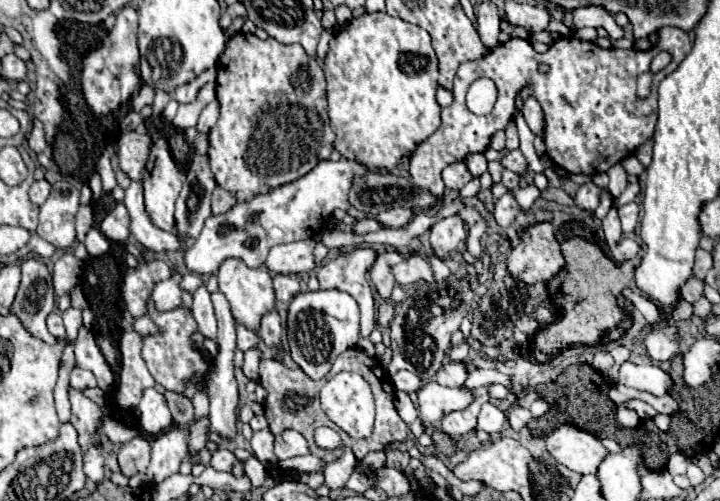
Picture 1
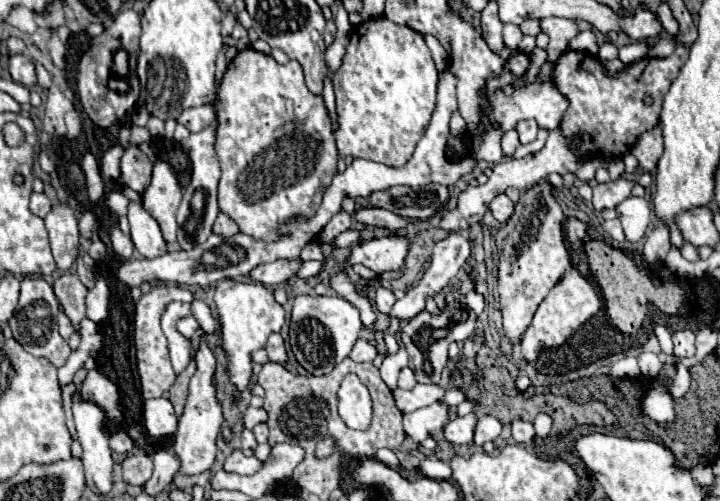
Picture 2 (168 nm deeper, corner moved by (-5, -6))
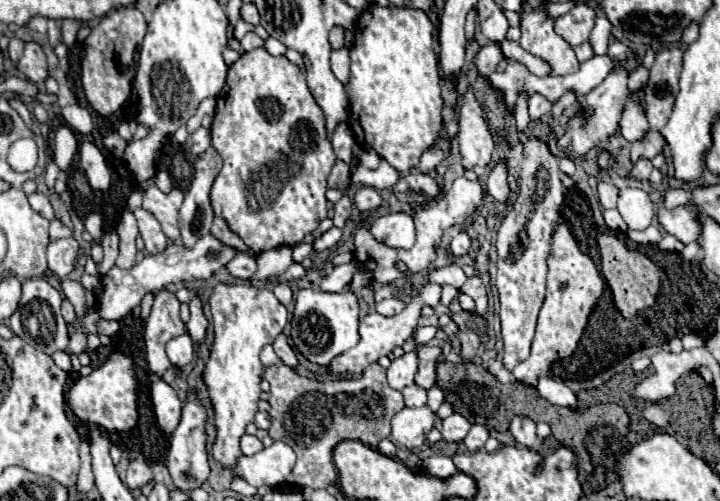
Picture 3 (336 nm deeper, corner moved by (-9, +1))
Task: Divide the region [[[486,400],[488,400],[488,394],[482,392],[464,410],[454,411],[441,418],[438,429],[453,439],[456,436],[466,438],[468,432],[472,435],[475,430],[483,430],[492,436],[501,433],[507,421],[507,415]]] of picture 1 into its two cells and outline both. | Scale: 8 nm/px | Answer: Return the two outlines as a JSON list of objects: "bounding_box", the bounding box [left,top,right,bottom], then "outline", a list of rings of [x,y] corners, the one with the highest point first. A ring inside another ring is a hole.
[{"bounding_box":[438,392,488,439],"outline":[[[482,392],[464,410],[454,411],[441,418],[438,429],[453,439],[456,436],[466,438],[468,432],[471,432],[471,435],[474,434],[477,429],[478,413],[480,413],[480,409],[486,403],[486,400],[488,400],[488,394]]]},{"bounding_box":[476,402,507,436],"outline":[[[486,402],[478,413],[476,430],[483,430],[494,436],[502,432],[506,421],[507,415],[505,412],[501,412],[499,408]]]}]

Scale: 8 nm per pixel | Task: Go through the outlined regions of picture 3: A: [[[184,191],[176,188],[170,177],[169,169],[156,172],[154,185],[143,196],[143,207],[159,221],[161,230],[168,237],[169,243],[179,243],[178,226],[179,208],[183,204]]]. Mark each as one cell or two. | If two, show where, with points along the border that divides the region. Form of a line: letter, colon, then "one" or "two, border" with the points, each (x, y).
A: two, border (154, 185), (156, 184), (165, 193), (168, 193), (175, 187)

